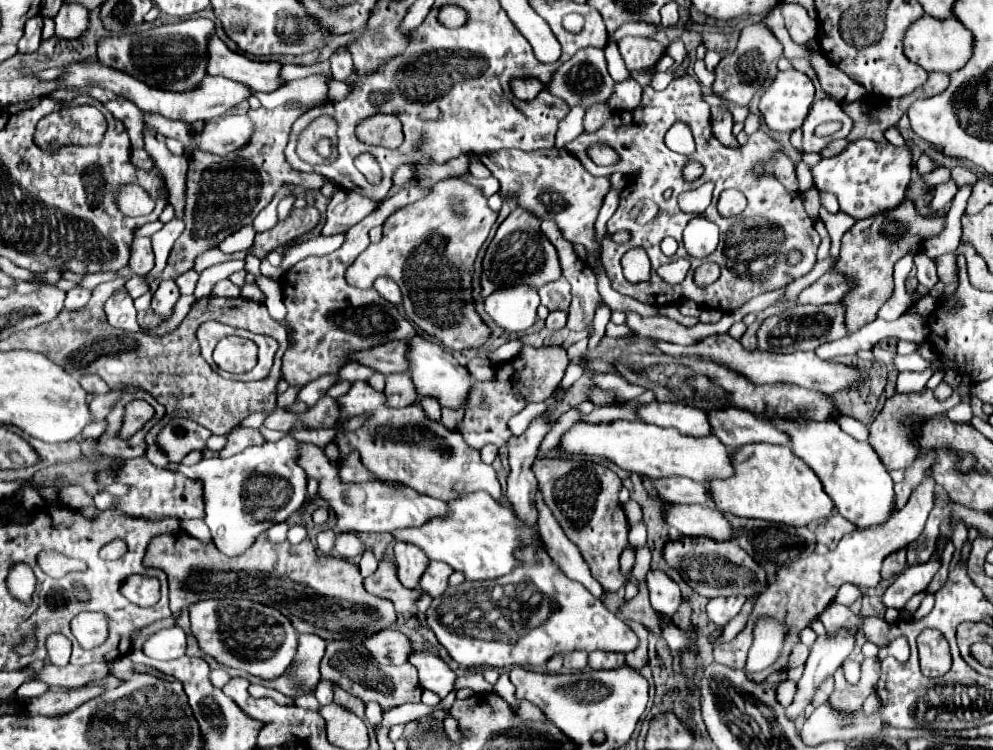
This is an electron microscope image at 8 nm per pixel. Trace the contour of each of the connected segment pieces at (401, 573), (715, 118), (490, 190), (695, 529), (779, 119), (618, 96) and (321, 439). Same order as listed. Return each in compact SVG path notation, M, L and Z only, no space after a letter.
M398 541L394 545L394 557L398 563L398 579L404 587L416 589L422 573L426 571L430 559L416 547L404 541Z
M712 107L712 117L710 117L712 133L722 141L726 147L738 147L736 137L732 135L732 113L726 107Z
M466 175L466 181L474 181L474 185L478 185L478 187L486 193L486 197L490 197L490 195L494 195L494 193L500 191L500 181L494 179L494 177L476 179L476 177L472 177L472 175Z
M666 505L666 521L688 537L710 537L714 541L730 541L734 537L734 527L718 509L706 509L704 505Z
M780 71L760 101L762 119L772 131L794 131L804 123L812 101L814 85L804 73Z
M626 79L616 83L614 97L610 97L608 105L613 111L632 109L639 105L642 99L642 87L634 79Z
M302 429L293 431L295 439L303 443L312 443L318 447L324 447L337 433L336 429Z

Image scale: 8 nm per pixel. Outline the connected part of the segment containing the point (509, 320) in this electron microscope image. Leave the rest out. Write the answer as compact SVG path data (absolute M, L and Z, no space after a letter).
M528 285L498 289L484 299L484 311L490 315L490 319L510 333L526 331L532 327L536 321L538 305L540 297L536 289L530 289Z

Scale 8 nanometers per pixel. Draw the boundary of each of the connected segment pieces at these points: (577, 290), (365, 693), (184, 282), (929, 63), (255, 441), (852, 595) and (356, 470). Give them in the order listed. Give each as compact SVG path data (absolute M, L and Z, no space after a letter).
M542 221L542 231L558 249L562 275L572 285L572 305L568 309L568 329L584 331L592 325L594 311L602 305L602 297L598 293L598 281L592 273L592 267L580 259L576 259L572 243L564 239L562 231L554 221Z
M332 641L326 647L326 655L320 665L320 675L322 679L328 679L332 683L338 683L344 691L356 695L364 703L376 701L384 711L392 709L402 703L410 701L420 701L422 697L422 687L418 681L418 671L414 665L380 665L370 651L356 641Z
M190 269L182 277L176 279L176 285L178 285L178 289L180 289L182 295L192 295L194 287L196 287L196 281L198 281L198 273L194 269Z
M924 15L914 25L910 25L904 37L906 57L924 67L926 71L940 71L940 73L960 71L962 65L966 65L968 59L972 57L972 47L974 47L974 35L956 17L938 21L934 17Z
M236 427L230 437L228 437L228 443L226 447L220 451L218 457L232 457L236 453L242 453L246 447L252 447L252 445L262 445L264 439L262 435L258 433L258 429L246 429L246 427Z
M842 585L838 595L836 595L836 601L842 603L842 605L852 605L854 601L858 601L862 597L862 591L856 587L856 585Z
M354 451L354 453L348 453L346 461L342 463L342 467L338 469L338 475L340 475L340 481L342 483L362 483L362 481L380 481L384 485L392 485L392 487L402 487L402 483L394 483L394 481L382 481L378 477L372 475L372 471L368 471L362 461L360 461L360 455Z

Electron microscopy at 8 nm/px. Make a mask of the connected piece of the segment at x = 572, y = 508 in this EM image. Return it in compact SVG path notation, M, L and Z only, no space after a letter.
M536 459L534 473L542 487L546 505L552 509L560 527L574 541L590 565L592 575L604 591L618 591L626 579L620 573L620 553L628 543L628 521L618 501L622 481L612 469L588 469L590 465L576 459Z

